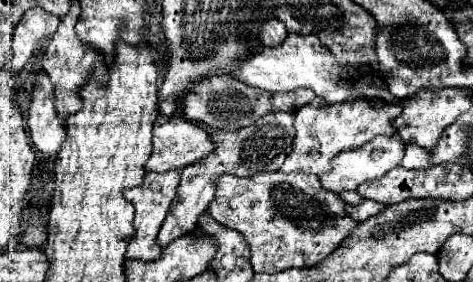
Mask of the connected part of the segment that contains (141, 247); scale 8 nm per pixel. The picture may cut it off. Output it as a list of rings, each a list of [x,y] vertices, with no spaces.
[[[146,172],[144,182],[138,188],[132,188],[126,192],[126,198],[132,202],[136,214],[134,214],[134,236],[128,238],[128,250],[126,250],[126,258],[140,258],[140,260],[156,260],[162,256],[162,248],[156,244],[156,236],[158,230],[166,218],[166,212],[176,196],[176,188],[180,182],[180,172],[164,172],[164,174],[156,174],[156,172]]]

